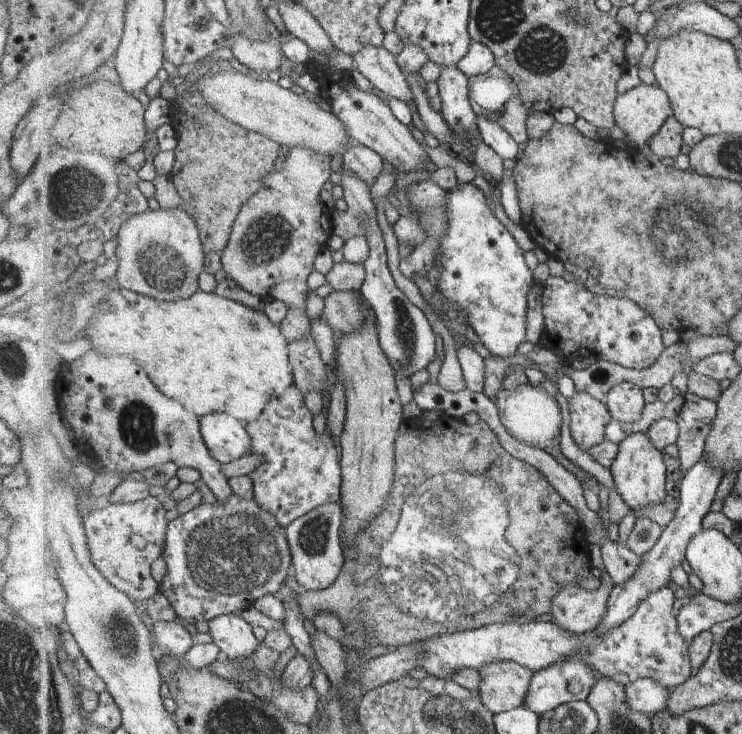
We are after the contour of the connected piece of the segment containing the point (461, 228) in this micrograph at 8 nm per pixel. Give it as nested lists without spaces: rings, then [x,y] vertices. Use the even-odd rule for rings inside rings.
[[[467,183],[447,191],[447,218],[449,228],[436,249],[436,264],[441,268],[438,289],[442,296],[453,302],[459,311],[467,314],[467,321],[480,342],[494,355],[507,358],[526,342],[529,290],[537,282],[525,262],[525,251],[519,248],[513,234],[495,216],[483,190]]]

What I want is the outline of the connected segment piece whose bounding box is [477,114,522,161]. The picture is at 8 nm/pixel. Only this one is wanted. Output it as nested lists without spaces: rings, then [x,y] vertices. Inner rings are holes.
[[[478,114],[477,130],[481,141],[491,146],[505,160],[516,161],[521,156],[522,146],[505,130],[499,120],[487,118],[485,114]]]

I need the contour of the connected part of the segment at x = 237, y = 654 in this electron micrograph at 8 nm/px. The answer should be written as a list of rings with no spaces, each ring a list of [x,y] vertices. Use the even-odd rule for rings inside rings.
[[[235,614],[219,615],[208,621],[212,642],[221,650],[222,655],[231,659],[249,656],[257,650],[259,640],[253,628],[243,618]]]

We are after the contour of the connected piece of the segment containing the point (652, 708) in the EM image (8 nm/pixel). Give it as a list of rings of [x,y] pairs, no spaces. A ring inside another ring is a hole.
[[[641,679],[626,686],[627,702],[637,713],[653,716],[667,707],[672,689],[659,684],[657,680]]]

